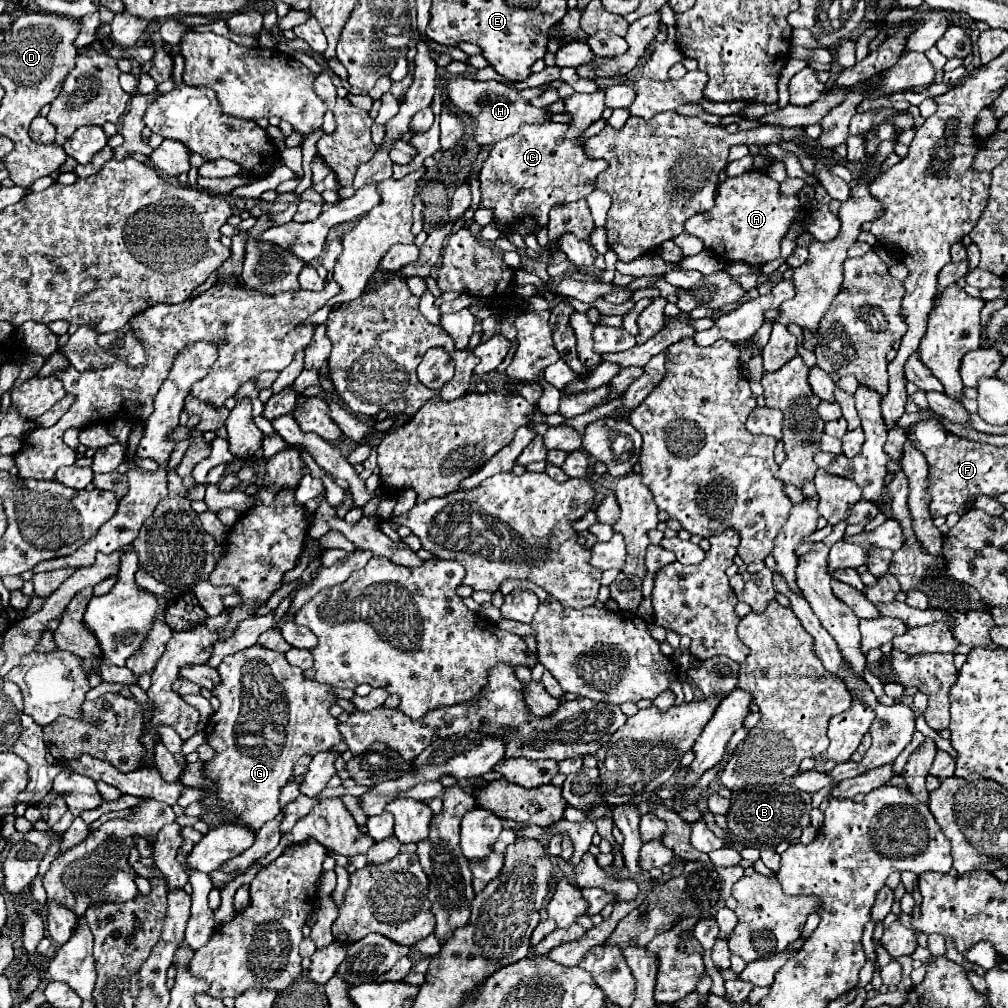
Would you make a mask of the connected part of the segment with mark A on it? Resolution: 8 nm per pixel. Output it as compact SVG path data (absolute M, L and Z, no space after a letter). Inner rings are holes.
M750 170L720 182L714 208L688 218L684 228L724 260L742 262L758 270L780 256L780 240L788 234L790 226L800 220L800 212L802 204L798 196L782 196L780 182L772 180L764 170Z

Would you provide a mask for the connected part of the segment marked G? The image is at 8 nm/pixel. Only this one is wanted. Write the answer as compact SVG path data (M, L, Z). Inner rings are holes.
M254 644L246 650L226 656L218 666L218 674L222 678L222 684L212 690L212 694L220 700L220 708L210 716L206 724L206 738L208 744L216 750L216 756L204 766L204 772L214 780L214 786L210 790L218 792L218 796L202 798L202 802L208 806L202 820L208 822L208 826L218 826L222 822L218 818L220 812L232 810L238 816L236 822L258 830L264 822L272 820L276 812L282 810L278 796L282 786L290 782L296 760L304 754L318 754L322 750L328 750L344 740L338 732L338 718L328 712L336 702L336 696L332 694L332 686L320 684L316 680L306 680L302 676L302 670L288 664L282 652L264 648L262 644Z

